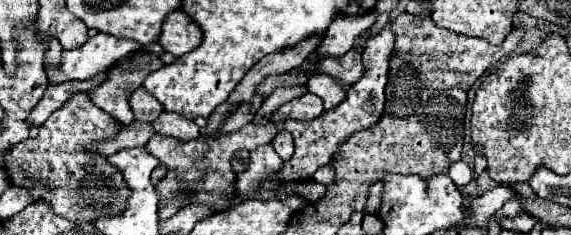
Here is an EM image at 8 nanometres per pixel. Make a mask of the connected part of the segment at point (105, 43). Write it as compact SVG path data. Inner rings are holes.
M98 33L88 37L82 47L64 49L60 57L60 65L56 69L48 69L50 83L64 83L72 79L92 79L98 73L104 73L108 65L116 63L141 46L134 40L123 39Z

